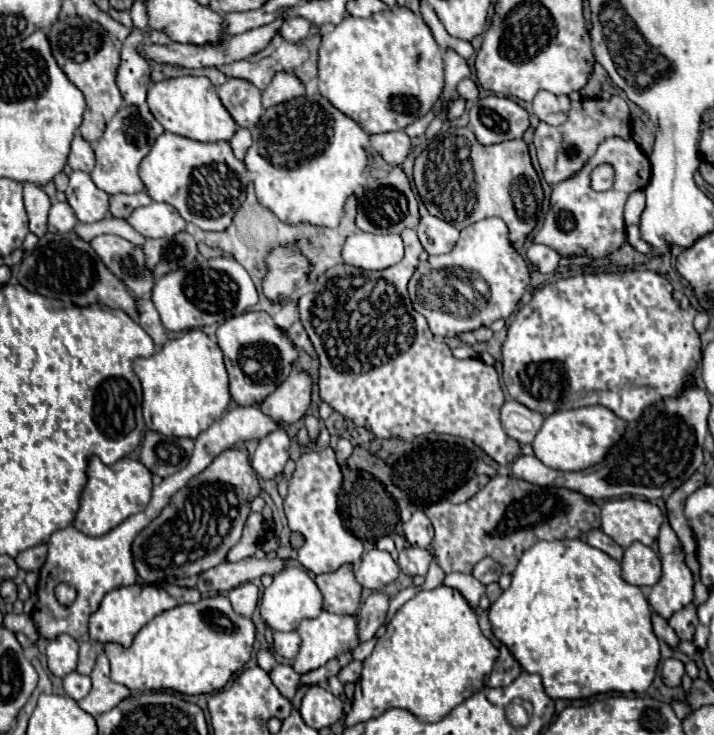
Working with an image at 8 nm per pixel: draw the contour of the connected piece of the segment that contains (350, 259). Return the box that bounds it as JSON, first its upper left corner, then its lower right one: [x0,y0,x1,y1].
[342,232,404,270]

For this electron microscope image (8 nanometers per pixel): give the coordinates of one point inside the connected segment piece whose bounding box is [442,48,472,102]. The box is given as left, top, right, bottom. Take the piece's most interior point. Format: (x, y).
(456, 68)

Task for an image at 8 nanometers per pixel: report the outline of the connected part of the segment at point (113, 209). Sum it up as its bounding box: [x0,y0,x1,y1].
[110,192,152,218]

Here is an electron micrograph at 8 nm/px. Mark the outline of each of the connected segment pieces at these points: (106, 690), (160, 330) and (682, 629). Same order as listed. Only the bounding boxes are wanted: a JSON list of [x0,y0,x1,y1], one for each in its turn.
[[78,652,130,716],[138,298,168,346],[668,604,698,640]]

